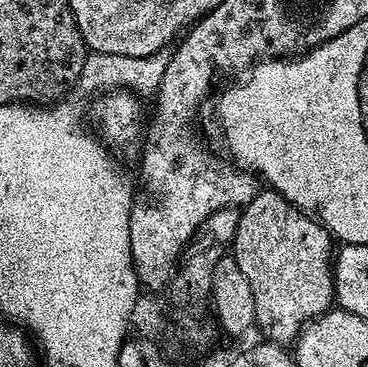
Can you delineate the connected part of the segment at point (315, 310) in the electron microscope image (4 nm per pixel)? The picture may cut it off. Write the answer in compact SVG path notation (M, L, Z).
M272 189L258 190L257 196L240 208L240 213L231 254L247 281L251 281L256 330L261 330L268 342L292 344L305 324L334 306L331 260L335 240L314 216L291 206Z

